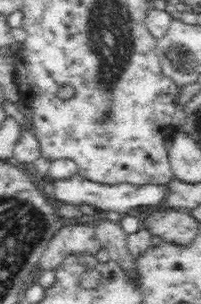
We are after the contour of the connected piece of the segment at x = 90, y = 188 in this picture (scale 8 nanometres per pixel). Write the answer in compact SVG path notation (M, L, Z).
M78 174L68 179L56 179L54 181L54 197L60 203L70 203L78 205L81 203L90 204L98 209L107 210L110 212L118 212L120 215L125 215L129 210L140 206L154 206L154 204L162 204L164 200L170 198L170 184L132 184L130 182L121 182L118 184L100 184L91 180L82 178Z

